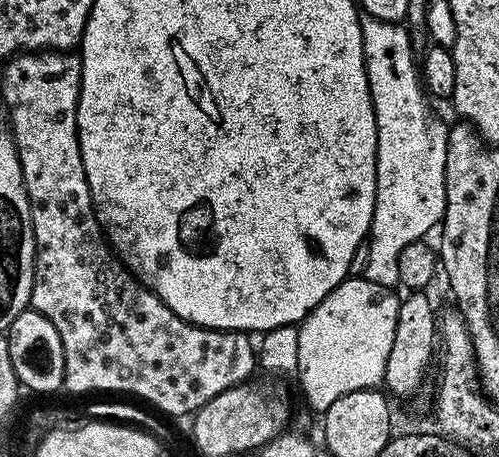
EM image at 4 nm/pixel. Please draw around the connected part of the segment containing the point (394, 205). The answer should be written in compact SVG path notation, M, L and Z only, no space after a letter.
M366 16L362 18L362 47L364 48L364 64L366 65L366 75L370 85L370 99L374 105L374 115L376 116L376 128L378 129L378 159L376 160L376 204L374 205L374 215L370 221L370 233L368 241L368 262L364 277L372 280L372 284L389 286L391 288L399 285L398 277L400 276L400 252L408 248L408 244L423 241L427 237L426 233L430 229L437 227L443 216L446 215L446 139L447 135L442 134L436 127L430 123L430 106L427 91L420 81L420 66L416 61L414 63L414 46L410 43L411 31L405 25L396 22L386 22L383 18Z

